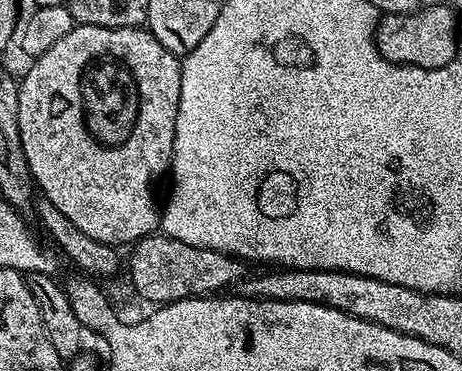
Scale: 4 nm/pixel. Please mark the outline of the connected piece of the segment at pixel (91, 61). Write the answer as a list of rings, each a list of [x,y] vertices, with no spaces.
[[[75,25],[68,36],[59,40],[48,52],[29,63],[30,71],[18,82],[18,127],[20,128],[20,144],[24,148],[24,160],[28,160],[30,174],[34,178],[41,197],[52,200],[60,212],[84,236],[92,236],[92,240],[100,240],[115,248],[129,247],[142,238],[155,233],[160,226],[160,198],[154,195],[154,189],[162,177],[167,177],[174,156],[174,137],[176,136],[176,116],[180,104],[180,80],[182,79],[182,64],[179,55],[168,52],[156,36],[152,36],[145,28],[100,28],[99,26]]]

